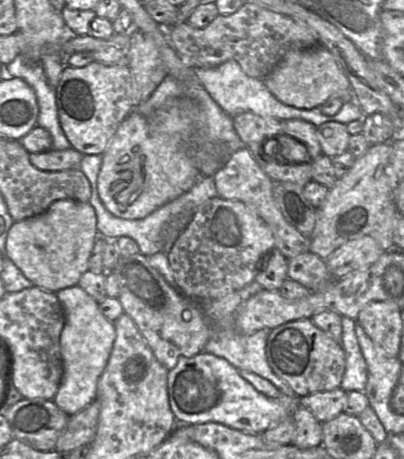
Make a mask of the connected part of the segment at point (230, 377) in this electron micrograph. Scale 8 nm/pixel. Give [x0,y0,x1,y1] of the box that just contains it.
[167,352,296,434]

